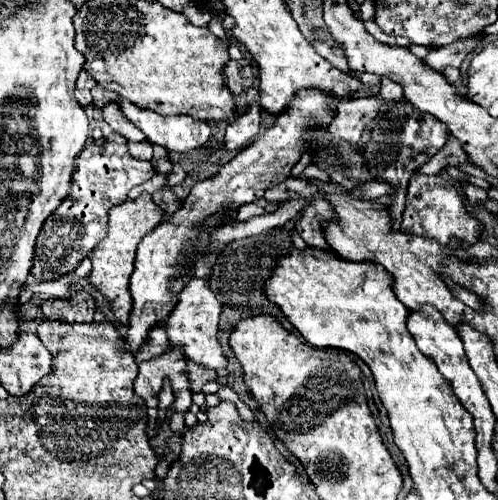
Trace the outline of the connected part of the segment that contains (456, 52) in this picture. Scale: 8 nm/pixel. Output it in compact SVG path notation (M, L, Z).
M469 37L469 39L459 39L453 41L451 45L445 47L435 47L429 49L429 55L423 59L423 63L427 67L431 67L433 71L443 71L445 67L461 67L463 59L475 51L481 43L481 37Z

